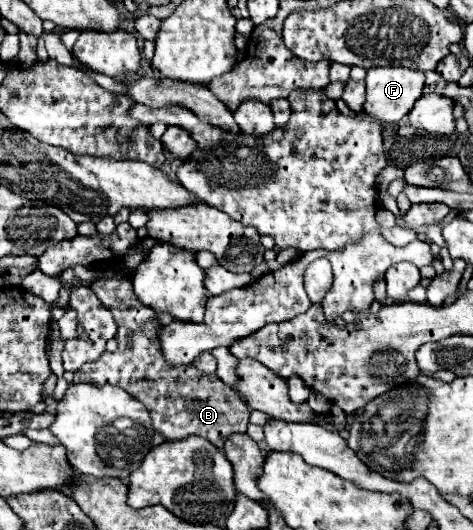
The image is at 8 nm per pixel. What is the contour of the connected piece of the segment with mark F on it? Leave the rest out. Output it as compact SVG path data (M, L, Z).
M372 66L366 72L366 102L364 112L374 116L378 122L400 122L414 106L414 102L422 96L424 88L424 74L398 68L398 66Z

